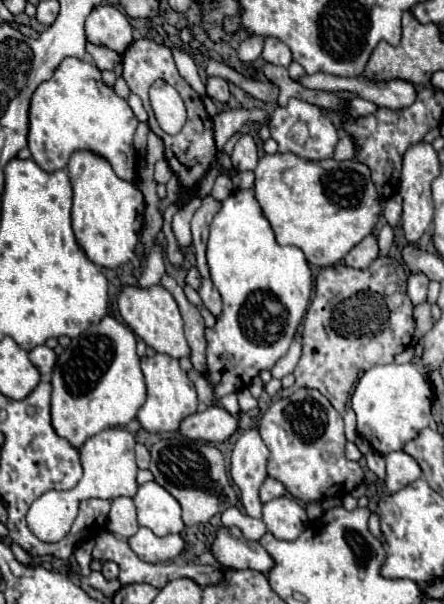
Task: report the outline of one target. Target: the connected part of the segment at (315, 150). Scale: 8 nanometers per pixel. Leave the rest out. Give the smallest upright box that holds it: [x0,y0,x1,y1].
[269,98,337,160]

